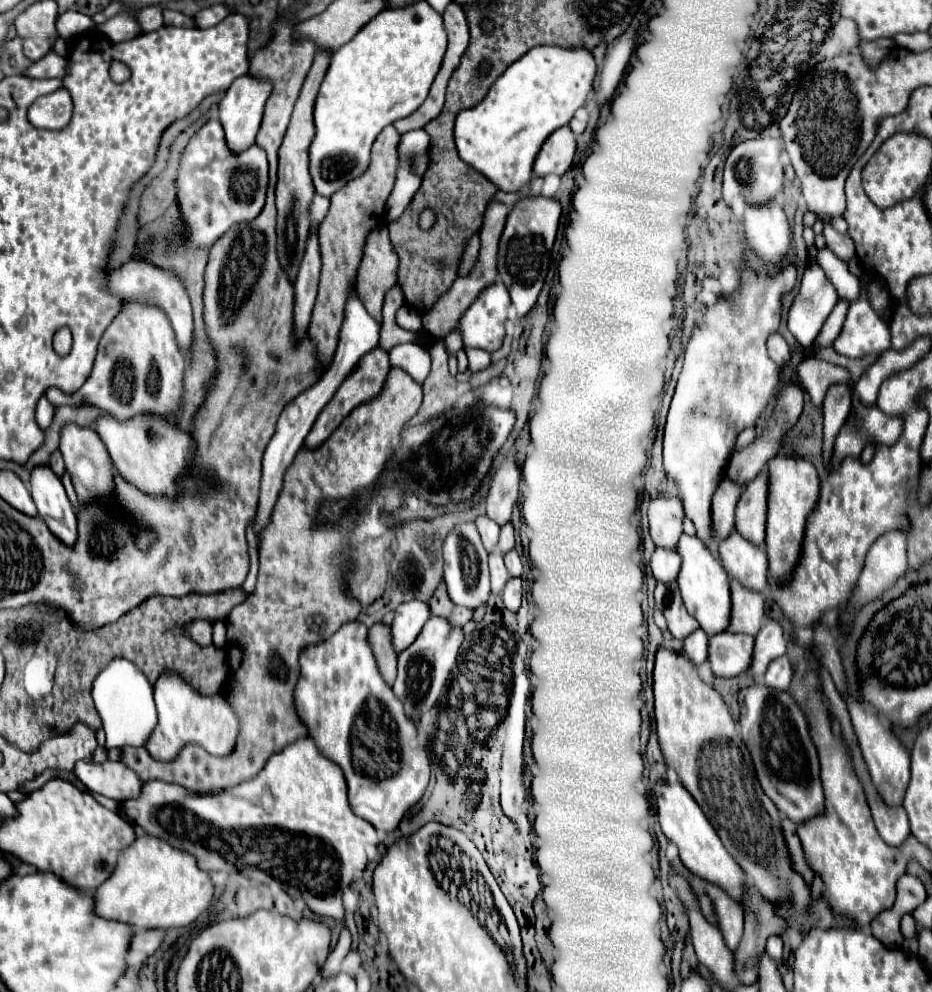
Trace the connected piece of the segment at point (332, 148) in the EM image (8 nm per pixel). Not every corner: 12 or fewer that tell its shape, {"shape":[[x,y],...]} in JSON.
{"shape":[[426,1],[332,53],[310,175],[330,197],[428,97],[446,51]]}

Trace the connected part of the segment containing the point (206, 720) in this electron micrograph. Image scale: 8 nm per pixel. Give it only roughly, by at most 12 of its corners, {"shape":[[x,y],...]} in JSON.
{"shape":[[166,669],[154,685],[158,725],[146,743],[172,761],[186,743],[234,751],[240,719]]}

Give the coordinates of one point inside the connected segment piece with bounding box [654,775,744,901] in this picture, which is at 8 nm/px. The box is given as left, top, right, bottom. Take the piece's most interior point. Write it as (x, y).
(683, 823)

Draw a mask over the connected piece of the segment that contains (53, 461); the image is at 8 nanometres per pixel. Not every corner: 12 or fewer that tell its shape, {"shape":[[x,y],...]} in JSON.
{"shape":[[56,450],[50,457],[50,468],[62,477],[65,465],[60,450]]}

